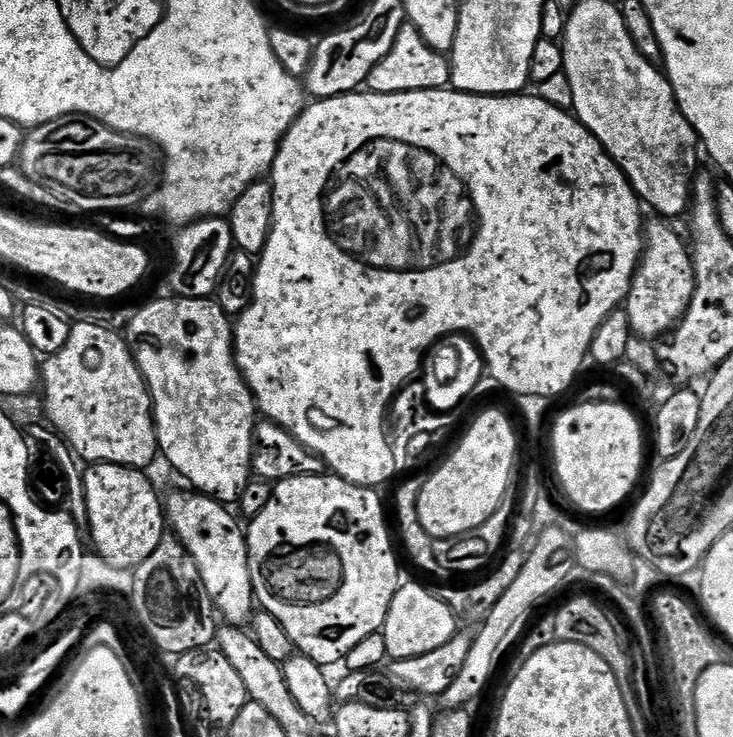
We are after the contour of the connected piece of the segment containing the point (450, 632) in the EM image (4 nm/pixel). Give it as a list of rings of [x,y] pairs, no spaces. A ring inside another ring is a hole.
[[[401,583],[394,594],[394,602],[390,602],[390,610],[382,629],[388,655],[392,660],[405,660],[430,654],[430,650],[446,646],[446,642],[450,642],[457,635],[456,624],[458,625],[458,617],[439,595],[435,596],[430,589],[423,588],[420,584]]]

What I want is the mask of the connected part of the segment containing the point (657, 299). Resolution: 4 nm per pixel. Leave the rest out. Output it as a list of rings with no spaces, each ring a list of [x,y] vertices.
[[[652,218],[646,224],[646,243],[640,265],[628,291],[626,311],[630,326],[637,337],[656,340],[667,337],[683,320],[696,289],[696,275],[689,245],[671,228],[664,218]]]

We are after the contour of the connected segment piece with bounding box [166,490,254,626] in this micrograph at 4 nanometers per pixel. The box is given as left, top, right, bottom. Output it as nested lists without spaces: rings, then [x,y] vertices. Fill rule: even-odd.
[[[195,491],[176,492],[166,500],[166,520],[177,540],[194,558],[198,566],[198,574],[202,574],[202,582],[206,586],[206,594],[212,600],[212,606],[221,617],[224,616],[229,625],[244,626],[254,615],[254,597],[252,595],[252,579],[250,578],[250,562],[248,561],[248,538],[245,529],[231,516],[229,509],[219,500],[210,496],[197,494]]]

